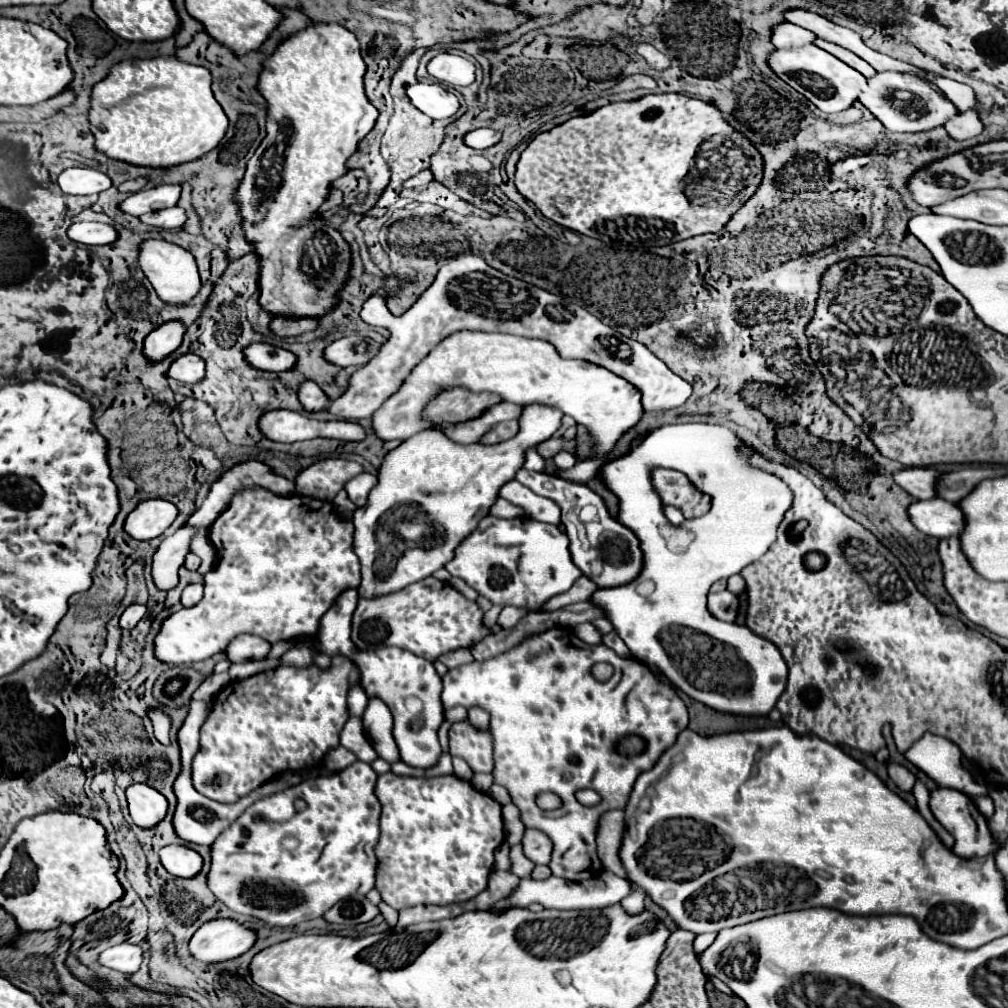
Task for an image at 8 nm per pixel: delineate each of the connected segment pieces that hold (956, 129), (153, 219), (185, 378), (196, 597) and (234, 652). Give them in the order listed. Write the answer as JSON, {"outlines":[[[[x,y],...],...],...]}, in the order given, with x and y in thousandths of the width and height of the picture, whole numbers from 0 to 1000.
{"outlines":[[[[960,108],[956,112],[950,110],[948,116],[944,116],[944,120],[940,120],[937,126],[942,132],[942,136],[946,136],[946,138],[962,138],[974,130],[974,122],[964,108]]],[[[175,203],[175,205],[167,205],[167,207],[161,207],[161,209],[147,211],[139,217],[147,223],[161,225],[161,227],[181,227],[183,221],[185,221],[185,209]]],[[[183,350],[171,358],[167,372],[179,380],[192,382],[202,376],[202,358],[190,350]]],[[[190,578],[181,586],[181,600],[183,602],[190,602],[200,594],[200,580],[198,578]]],[[[236,630],[224,642],[224,652],[228,658],[238,658],[246,654],[262,654],[268,646],[268,638],[254,630]]]]}

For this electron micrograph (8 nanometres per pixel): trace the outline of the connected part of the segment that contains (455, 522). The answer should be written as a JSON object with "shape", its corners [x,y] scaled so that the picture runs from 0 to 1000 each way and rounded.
{"shape":[[[518,402],[514,414],[514,432],[506,438],[492,441],[456,441],[446,438],[437,428],[419,428],[403,436],[397,443],[389,445],[377,465],[375,479],[369,485],[365,499],[351,507],[351,549],[359,561],[359,580],[355,584],[361,592],[383,590],[389,586],[397,586],[403,580],[417,576],[431,566],[438,564],[448,553],[456,537],[472,525],[472,521],[486,509],[486,503],[492,499],[496,483],[510,475],[510,471],[520,463],[522,447],[532,443],[538,438],[544,438],[558,424],[558,410],[548,406],[546,402]]]}

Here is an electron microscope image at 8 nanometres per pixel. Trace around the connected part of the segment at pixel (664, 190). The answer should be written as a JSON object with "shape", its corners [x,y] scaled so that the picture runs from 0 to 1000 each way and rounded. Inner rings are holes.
{"shape":[[[663,92],[663,94],[641,94],[633,100],[615,100],[615,102],[605,102],[599,106],[593,106],[591,110],[583,112],[583,114],[575,114],[575,116],[567,116],[562,122],[536,132],[534,136],[530,136],[526,140],[526,144],[518,150],[514,166],[512,166],[512,188],[514,191],[528,199],[534,209],[548,217],[550,221],[563,225],[571,231],[583,233],[583,235],[591,235],[595,239],[623,239],[629,243],[661,243],[661,241],[671,241],[688,233],[698,233],[698,231],[708,231],[714,229],[722,217],[732,209],[732,205],[736,203],[728,193],[732,193],[732,182],[736,176],[736,166],[742,164],[742,160],[750,160],[750,156],[754,156],[750,152],[750,148],[742,142],[742,138],[728,130],[718,118],[716,112],[700,100],[694,98],[687,98],[681,94],[671,94],[671,92]]]}

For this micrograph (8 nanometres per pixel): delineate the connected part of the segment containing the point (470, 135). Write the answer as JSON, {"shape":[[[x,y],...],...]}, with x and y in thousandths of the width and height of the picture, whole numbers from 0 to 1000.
{"shape":[[[478,126],[478,128],[464,130],[460,134],[460,144],[468,146],[468,148],[484,148],[490,142],[494,142],[494,138],[496,138],[496,132],[494,130],[484,128],[484,126]]]}

